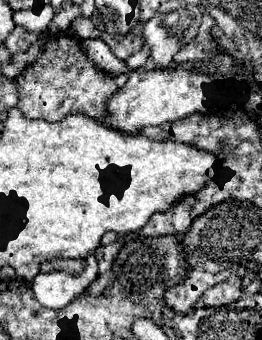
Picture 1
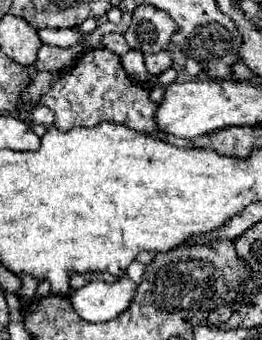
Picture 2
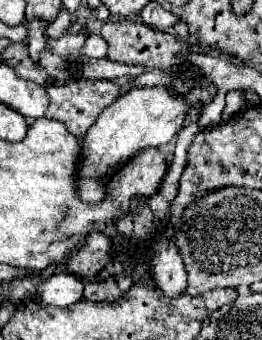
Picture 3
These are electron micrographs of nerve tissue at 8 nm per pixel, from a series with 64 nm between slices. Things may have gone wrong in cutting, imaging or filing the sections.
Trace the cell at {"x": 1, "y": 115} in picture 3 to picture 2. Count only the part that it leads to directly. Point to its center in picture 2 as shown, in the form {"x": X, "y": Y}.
{"x": 7, "y": 132}

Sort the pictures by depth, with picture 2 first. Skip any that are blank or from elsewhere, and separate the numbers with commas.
2, 1, 3

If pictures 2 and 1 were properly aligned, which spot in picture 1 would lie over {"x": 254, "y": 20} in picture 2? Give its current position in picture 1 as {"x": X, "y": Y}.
{"x": 218, "y": 0}

